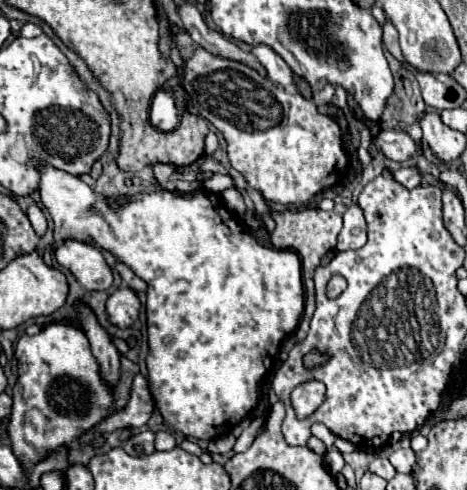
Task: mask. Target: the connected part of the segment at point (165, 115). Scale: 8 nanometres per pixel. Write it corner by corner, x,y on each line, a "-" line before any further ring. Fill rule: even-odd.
161,89
155,93
149,117
151,117
151,123
161,131
173,131
179,125
181,109
171,89

